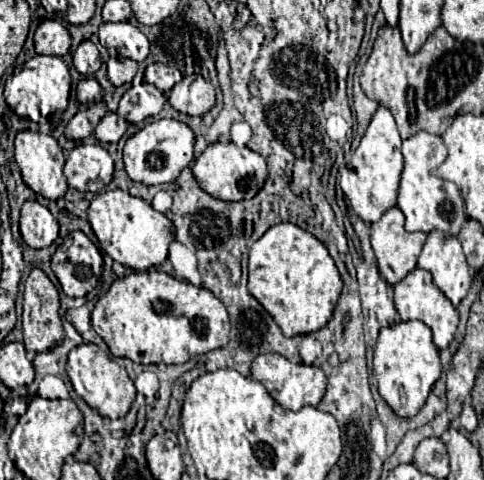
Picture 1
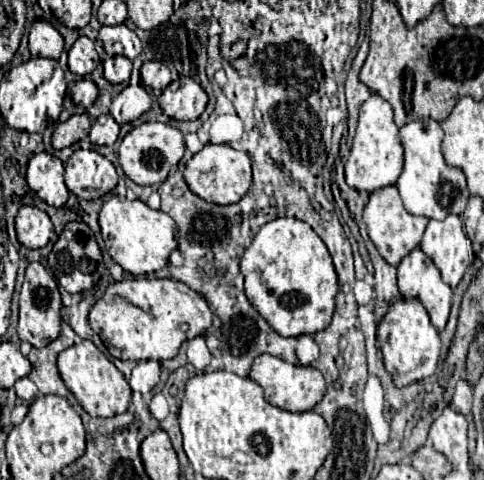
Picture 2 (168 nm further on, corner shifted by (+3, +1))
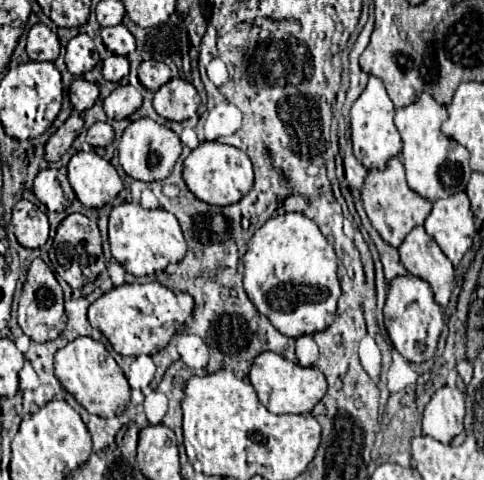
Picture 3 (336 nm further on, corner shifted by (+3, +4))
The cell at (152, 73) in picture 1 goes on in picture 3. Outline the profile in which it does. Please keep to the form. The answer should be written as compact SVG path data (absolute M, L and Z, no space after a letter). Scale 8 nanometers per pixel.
M146 60L138 66L138 80L144 88L156 92L162 84L166 84L170 80L170 68L164 62Z

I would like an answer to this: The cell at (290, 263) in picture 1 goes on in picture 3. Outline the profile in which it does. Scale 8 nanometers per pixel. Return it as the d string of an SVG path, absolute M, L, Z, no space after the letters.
M282 214L270 218L248 242L244 254L244 290L256 310L264 314L272 326L284 336L298 338L304 334L314 334L326 330L336 316L336 302L340 298L340 280L338 280L338 258L332 244L322 236L318 226L304 214Z

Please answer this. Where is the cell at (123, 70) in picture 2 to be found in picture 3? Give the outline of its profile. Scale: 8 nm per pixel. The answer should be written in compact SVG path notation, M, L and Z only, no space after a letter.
M110 56L102 62L102 74L110 82L120 82L128 76L128 58L126 56Z

